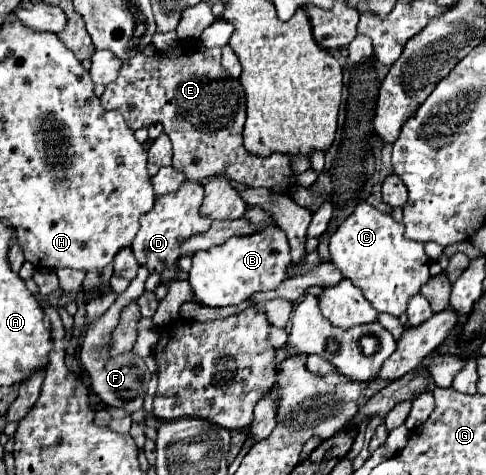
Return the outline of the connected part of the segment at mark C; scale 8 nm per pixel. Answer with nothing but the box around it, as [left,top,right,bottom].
[330,204,430,316]

